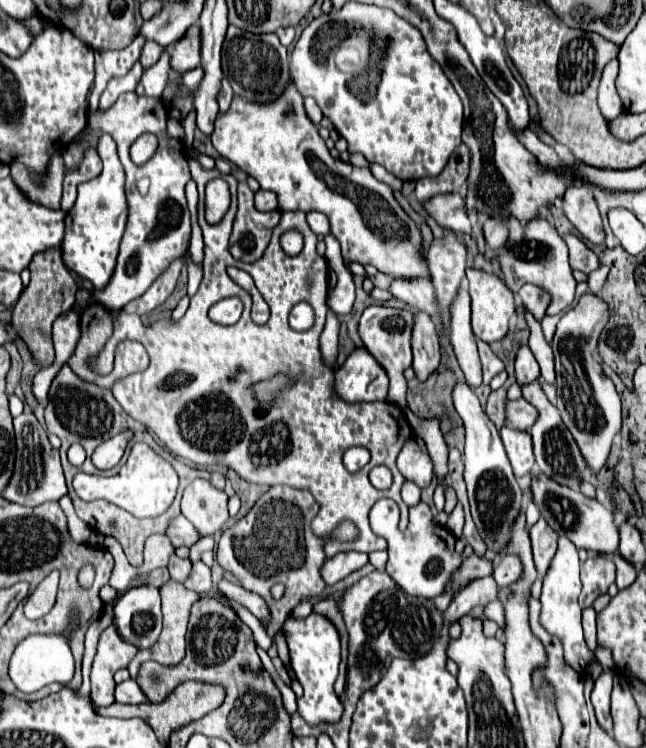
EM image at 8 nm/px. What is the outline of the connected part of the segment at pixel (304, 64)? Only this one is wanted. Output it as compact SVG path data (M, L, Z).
M348 2L344 8L312 20L292 50L290 74L296 90L302 96L312 96L322 114L348 142L350 154L364 154L368 162L384 166L404 182L440 174L452 150L462 144L462 102L454 86L428 54L418 28L388 8Z

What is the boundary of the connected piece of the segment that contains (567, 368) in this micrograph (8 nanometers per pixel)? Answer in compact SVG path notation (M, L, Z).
M586 292L580 296L578 304L570 308L558 322L554 340L550 342L556 362L556 390L558 390L558 410L562 422L576 438L588 468L600 472L606 464L612 438L618 434L620 418L620 396L614 390L610 378L604 376L602 366L596 358L596 342L602 328L608 322L608 304L600 296Z

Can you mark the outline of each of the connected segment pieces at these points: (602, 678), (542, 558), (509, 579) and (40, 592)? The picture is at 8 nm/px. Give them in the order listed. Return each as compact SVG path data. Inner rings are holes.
M602 672L594 682L592 690L592 704L596 710L598 724L604 730L612 730L612 716L610 716L610 692L612 692L612 676Z
M540 518L532 528L530 528L530 540L532 540L532 554L534 554L534 562L536 562L536 570L542 578L544 570L548 570L550 560L556 552L556 540L558 534L548 526L548 522L544 518Z
M508 554L500 566L494 570L494 580L498 582L498 586L510 586L514 582L518 582L522 578L522 562L516 554Z
M52 572L50 576L46 576L40 586L28 596L26 604L24 604L24 616L30 618L30 620L38 620L42 616L46 616L54 602L56 602L56 590L58 590L58 584L56 580L59 579L59 572Z

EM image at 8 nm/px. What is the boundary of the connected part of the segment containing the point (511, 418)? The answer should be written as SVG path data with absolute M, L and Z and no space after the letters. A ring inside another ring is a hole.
M524 398L506 400L506 424L516 430L530 430L536 422L536 408L532 408Z

